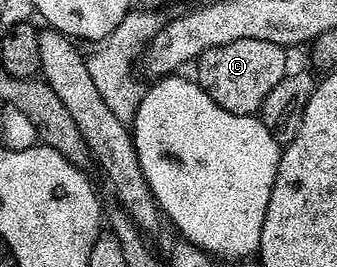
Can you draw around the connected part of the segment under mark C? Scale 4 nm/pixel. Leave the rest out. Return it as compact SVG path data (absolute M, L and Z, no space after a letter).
M255 38L220 44L220 48L208 48L208 52L196 59L196 81L208 96L212 96L212 100L216 100L216 104L220 104L220 108L224 108L224 112L257 115L268 92L272 92L288 72L286 54L283 47Z

